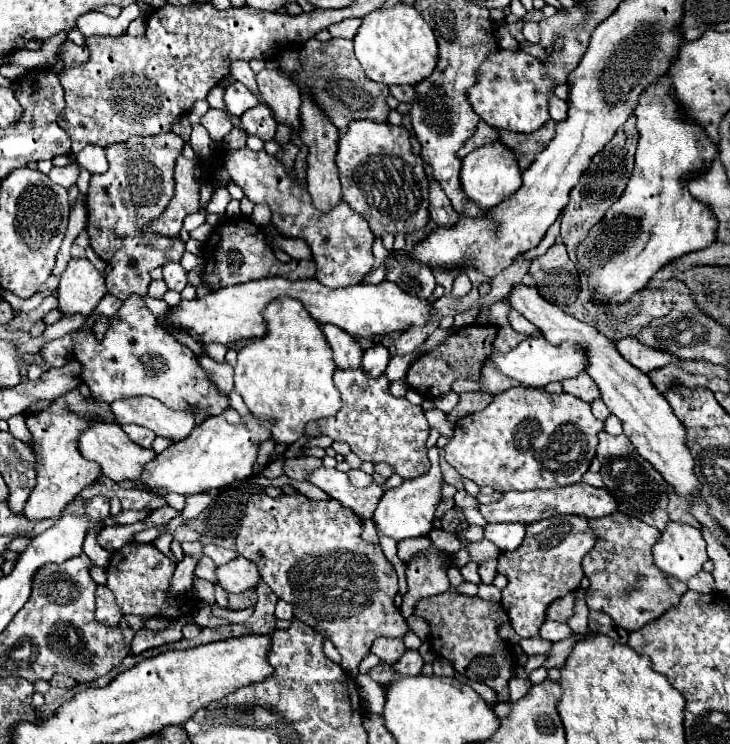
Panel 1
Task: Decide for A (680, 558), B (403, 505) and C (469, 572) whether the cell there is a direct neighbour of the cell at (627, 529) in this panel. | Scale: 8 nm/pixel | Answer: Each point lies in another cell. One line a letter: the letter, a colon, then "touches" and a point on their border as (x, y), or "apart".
A: touches (659, 567)
B: apart
C: apart

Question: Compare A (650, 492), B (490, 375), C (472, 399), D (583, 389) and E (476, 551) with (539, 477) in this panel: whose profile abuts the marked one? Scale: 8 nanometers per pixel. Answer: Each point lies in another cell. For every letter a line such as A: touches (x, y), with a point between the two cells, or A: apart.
A: touches (597, 442)
B: touches (503, 391)
C: touches (477, 410)
D: touches (577, 397)
E: apart

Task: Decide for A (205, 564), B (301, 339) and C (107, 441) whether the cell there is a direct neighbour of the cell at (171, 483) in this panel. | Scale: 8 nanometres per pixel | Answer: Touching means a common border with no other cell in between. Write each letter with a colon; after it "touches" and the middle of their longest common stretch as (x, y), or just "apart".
A: apart
B: touches (264, 418)
C: touches (144, 468)

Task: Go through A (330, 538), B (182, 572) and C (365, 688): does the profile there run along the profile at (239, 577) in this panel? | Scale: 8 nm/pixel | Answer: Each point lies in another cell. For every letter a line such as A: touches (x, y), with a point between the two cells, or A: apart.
A: touches (254, 562)
B: apart
C: apart

